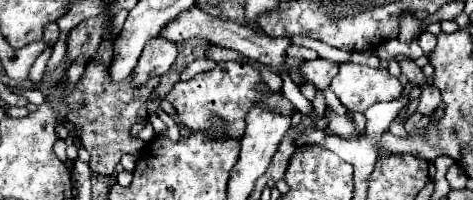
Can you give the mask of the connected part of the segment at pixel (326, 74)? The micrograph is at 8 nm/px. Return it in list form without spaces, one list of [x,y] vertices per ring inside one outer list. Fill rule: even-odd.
[[[314,59],[314,61],[304,61],[298,67],[304,83],[312,83],[316,89],[326,89],[332,81],[332,77],[338,73],[338,65],[328,61],[328,59]]]

